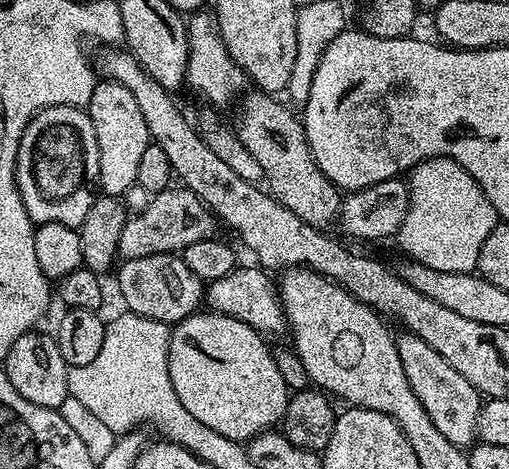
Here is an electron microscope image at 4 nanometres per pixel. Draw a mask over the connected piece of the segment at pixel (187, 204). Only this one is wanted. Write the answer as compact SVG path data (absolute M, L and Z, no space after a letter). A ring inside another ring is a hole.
M170 186L164 192L158 192L142 212L126 219L119 234L118 257L122 261L135 258L147 258L151 254L180 254L191 242L208 240L214 235L215 217L199 197L190 188ZM177 187L177 188L176 188Z

